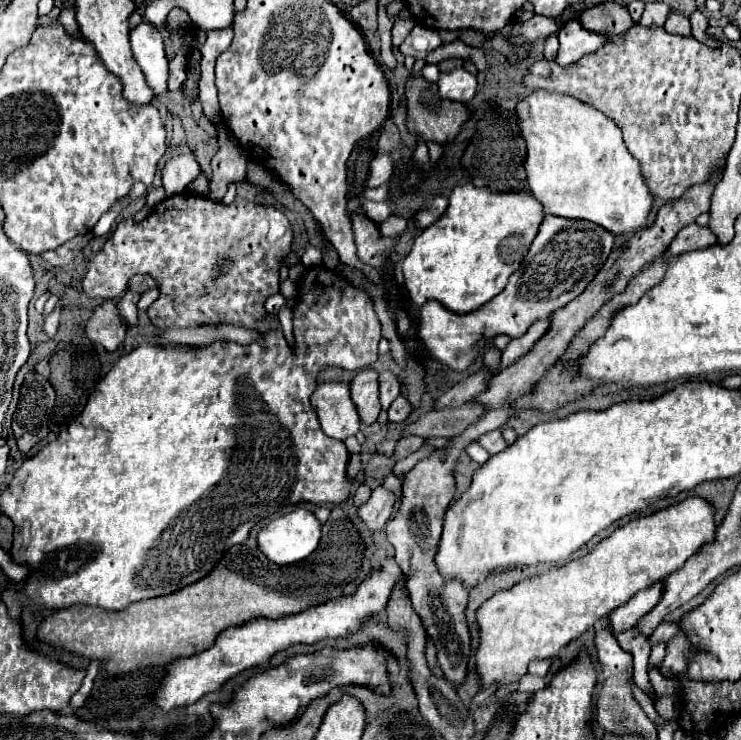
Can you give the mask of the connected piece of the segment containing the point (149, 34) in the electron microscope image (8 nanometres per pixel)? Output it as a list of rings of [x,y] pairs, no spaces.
[[[141,22],[139,26],[131,28],[129,44],[135,62],[141,66],[153,96],[157,98],[165,92],[165,78],[167,78],[167,56],[163,50],[163,36],[157,28],[149,22]]]

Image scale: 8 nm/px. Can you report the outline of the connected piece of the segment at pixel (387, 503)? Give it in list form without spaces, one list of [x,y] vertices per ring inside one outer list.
[[[377,486],[371,498],[359,508],[359,518],[369,528],[369,532],[377,532],[385,526],[393,508],[395,508],[393,494],[385,490],[385,486]]]

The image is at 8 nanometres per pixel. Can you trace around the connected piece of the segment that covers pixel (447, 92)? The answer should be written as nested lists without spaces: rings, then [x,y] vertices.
[[[463,68],[453,70],[453,72],[443,72],[437,84],[439,84],[441,98],[449,98],[461,104],[469,104],[477,92],[475,76]]]

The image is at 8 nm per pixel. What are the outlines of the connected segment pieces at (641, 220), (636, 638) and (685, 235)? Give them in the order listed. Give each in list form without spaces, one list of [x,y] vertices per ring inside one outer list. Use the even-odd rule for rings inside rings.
[[[553,92],[529,94],[529,102],[519,102],[515,112],[519,120],[519,130],[527,144],[527,156],[523,162],[527,174],[527,188],[531,190],[533,198],[543,204],[547,214],[591,220],[613,234],[635,232],[645,224],[653,198],[639,172],[639,162],[629,154],[617,124],[613,124],[593,106],[589,108],[585,102],[573,96]]]
[[[627,630],[623,634],[613,634],[619,642],[619,646],[633,654],[633,678],[638,688],[645,694],[652,696],[654,688],[648,676],[649,642],[647,638],[641,638],[635,630]]]
[[[689,224],[677,238],[671,242],[669,252],[673,256],[683,254],[683,252],[693,252],[693,250],[703,250],[717,244],[717,236],[711,232],[709,226],[699,226],[699,224]]]

